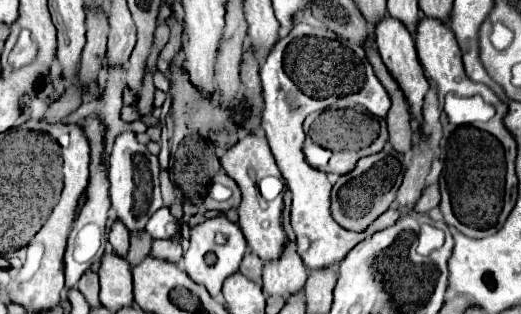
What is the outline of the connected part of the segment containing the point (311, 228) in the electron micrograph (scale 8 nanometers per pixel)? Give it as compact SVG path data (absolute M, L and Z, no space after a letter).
M304 22L294 24L294 28L290 30L288 36L280 38L274 48L270 50L264 66L260 68L260 78L262 78L262 86L264 86L264 112L262 112L262 130L266 134L266 140L270 144L270 150L276 158L276 164L282 172L284 184L286 188L292 192L292 228L296 234L296 246L298 246L298 254L302 256L304 264L308 270L320 270L332 264L340 264L340 260L344 260L344 256L360 242L366 238L366 234L358 234L358 232L348 232L344 228L340 228L334 218L330 216L330 190L332 184L328 182L326 174L312 168L310 164L306 164L304 152L302 152L302 144L304 144L304 130L302 130L302 122L304 118L314 112L314 110L324 110L328 106L332 106L336 102L336 108L344 108L344 100L352 102L352 104L360 104L364 106L370 114L378 116L378 118L386 118L388 110L390 110L390 96L386 94L384 86L380 84L380 80L376 78L366 52L362 50L362 46L338 38L334 32L324 30L324 28L312 28Z

